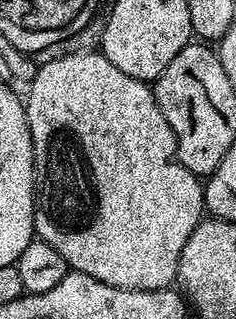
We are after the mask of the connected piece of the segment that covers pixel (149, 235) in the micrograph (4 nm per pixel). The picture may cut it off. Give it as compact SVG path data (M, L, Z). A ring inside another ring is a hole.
M100 52L67 55L64 59L55 59L50 63L37 66L34 81L28 85L24 104L26 106L26 122L30 128L32 151L34 152L34 231L41 240L47 241L60 255L64 255L67 266L73 272L92 275L92 279L100 279L100 283L108 283L121 289L169 289L175 284L178 275L180 255L184 251L184 243L188 243L188 235L204 217L204 185L195 173L188 171L178 162L178 144L172 127L168 127L168 119L164 119L164 111L154 98L153 88L140 79L132 79L132 75L124 75L120 67L112 67L112 63Z

